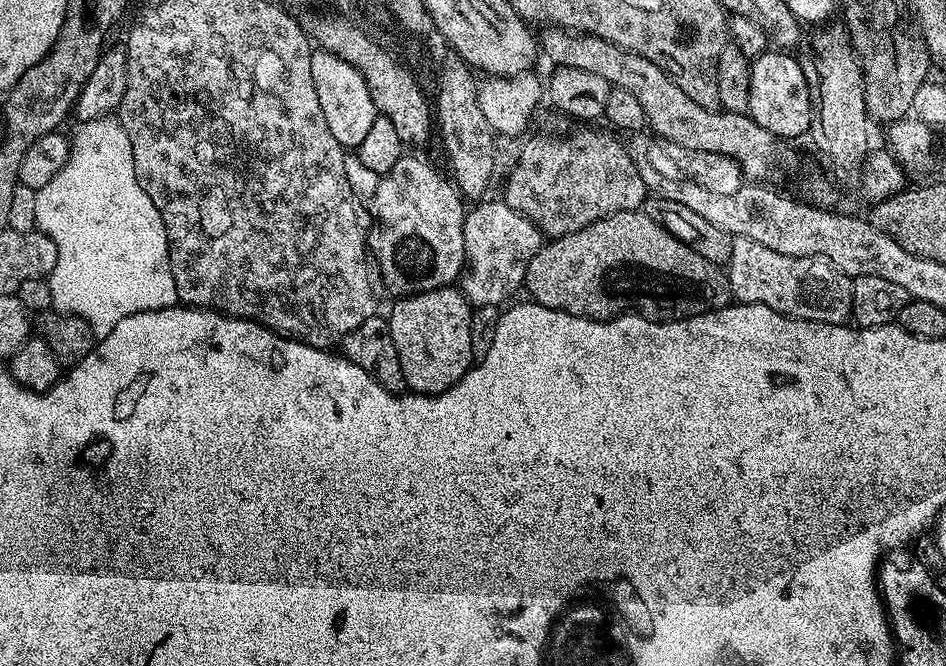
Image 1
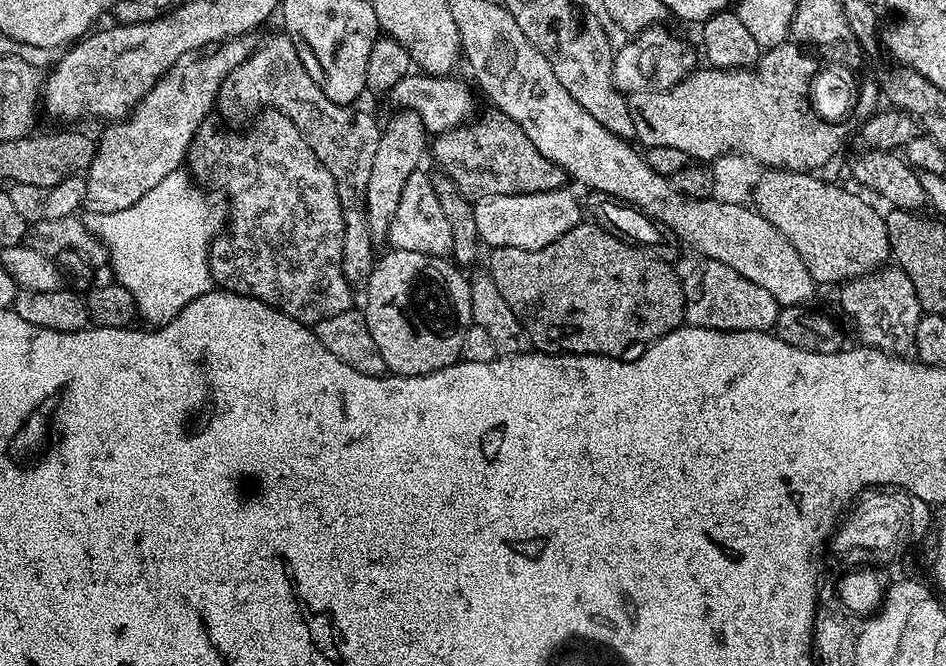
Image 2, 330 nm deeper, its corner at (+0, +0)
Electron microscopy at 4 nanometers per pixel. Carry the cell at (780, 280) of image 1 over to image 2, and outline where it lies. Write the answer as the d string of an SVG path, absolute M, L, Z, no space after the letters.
M701 259L683 277L684 318L689 325L723 332L767 332L775 329L781 305L762 286L742 278L717 260Z

